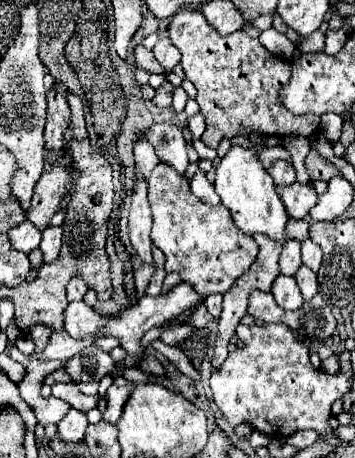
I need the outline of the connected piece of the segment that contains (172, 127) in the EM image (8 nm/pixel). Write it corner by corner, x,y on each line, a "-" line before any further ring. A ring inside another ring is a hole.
171,122
151,124
141,138
155,148
159,162
173,166
181,176
185,174
189,160
191,162
199,160
195,148
191,146
191,142
185,142
181,128
177,124
171,124
-
187,150
189,150
189,160
187,160

